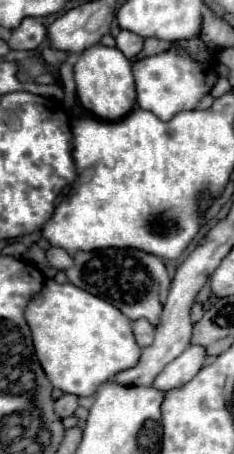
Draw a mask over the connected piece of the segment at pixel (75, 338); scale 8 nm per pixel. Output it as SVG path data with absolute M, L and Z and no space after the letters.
M47 280L43 290L31 298L25 310L25 320L31 328L35 354L51 380L51 384L67 394L75 396L91 396L105 380L111 380L117 372L133 368L139 362L141 348L135 342L131 320L121 314L115 306L105 302L103 298L97 298L93 294L87 294L87 290L77 288L71 282L57 284L55 280Z

